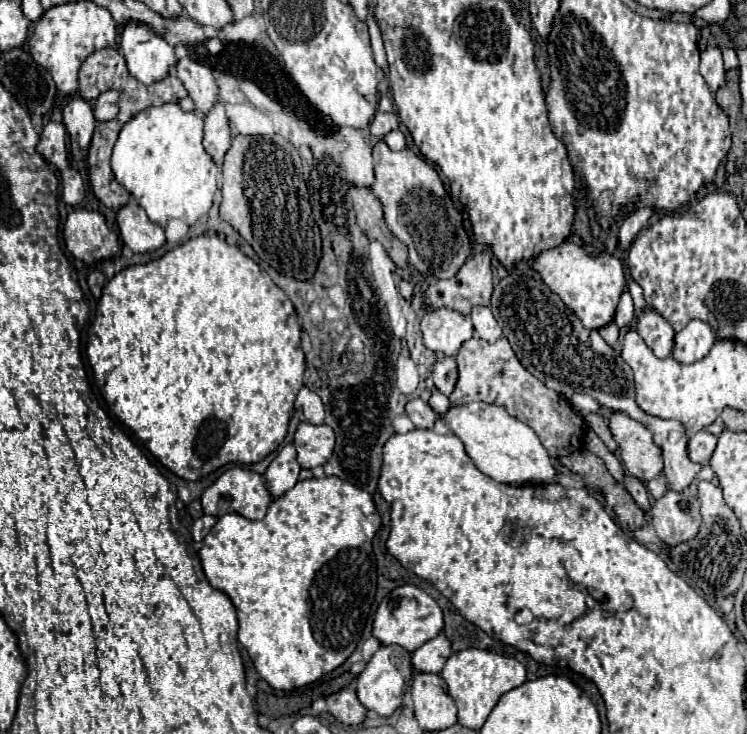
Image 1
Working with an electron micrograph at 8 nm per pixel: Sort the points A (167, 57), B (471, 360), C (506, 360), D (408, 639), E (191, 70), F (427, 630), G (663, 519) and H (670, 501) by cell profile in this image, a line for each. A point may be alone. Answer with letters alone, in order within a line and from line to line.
A
B C
D F
E
G H

